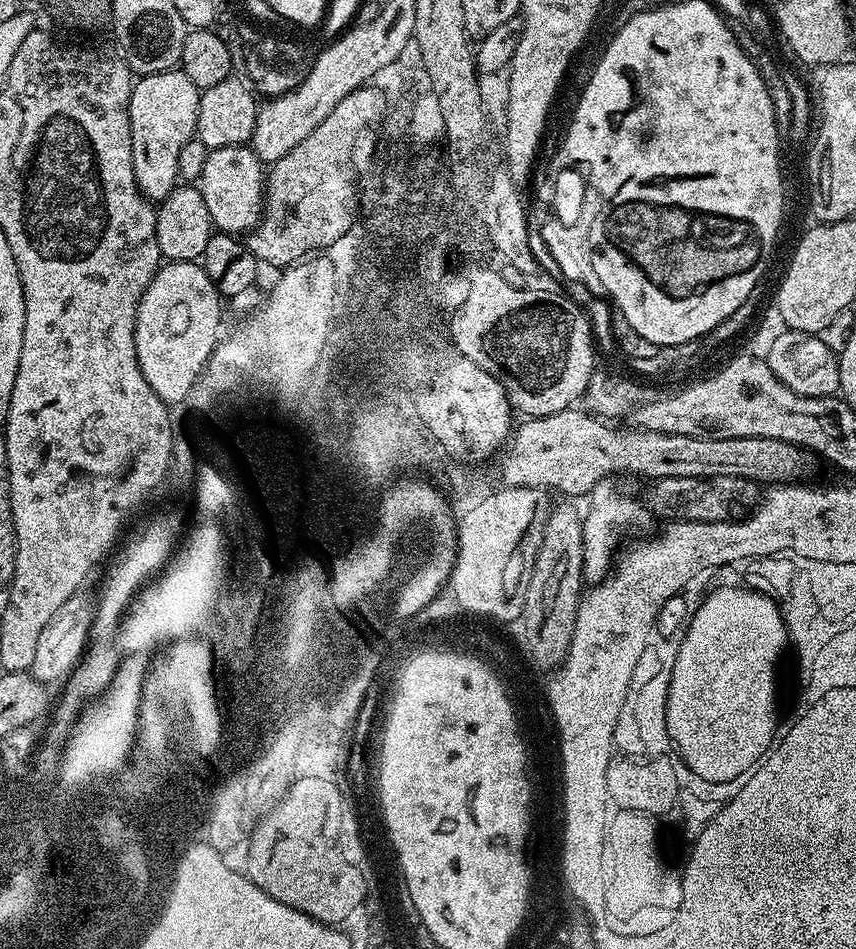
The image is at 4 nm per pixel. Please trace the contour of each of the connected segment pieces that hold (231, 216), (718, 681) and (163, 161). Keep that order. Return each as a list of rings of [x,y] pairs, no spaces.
[[[249,145],[211,149],[201,168],[198,187],[210,211],[213,227],[221,233],[238,236],[252,231],[259,223],[266,188],[266,168]]]
[[[730,586],[714,591],[693,611],[676,652],[667,694],[668,737],[686,764],[711,782],[738,778],[753,768],[763,751],[771,748],[780,721],[778,670],[790,641],[779,605],[762,594]]]
[[[179,70],[140,76],[133,83],[128,113],[134,178],[141,192],[153,202],[166,199],[177,187],[180,176],[179,152],[195,137],[200,93],[201,89],[196,88],[194,82],[190,82],[190,78]]]

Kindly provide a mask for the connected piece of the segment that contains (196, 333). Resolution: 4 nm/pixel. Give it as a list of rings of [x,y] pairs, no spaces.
[[[177,260],[165,263],[146,286],[136,307],[134,346],[144,378],[165,404],[183,405],[204,372],[220,330],[222,295],[203,263]]]

